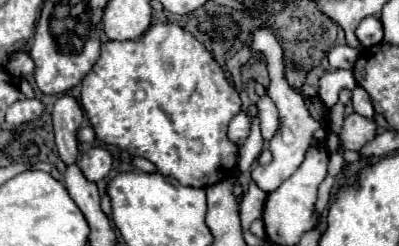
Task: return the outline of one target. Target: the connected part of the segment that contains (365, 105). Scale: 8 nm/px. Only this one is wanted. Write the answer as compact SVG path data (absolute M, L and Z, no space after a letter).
M356 85L356 89L352 91L352 105L358 115L362 115L366 119L374 119L374 107L372 107L370 95L360 85Z

